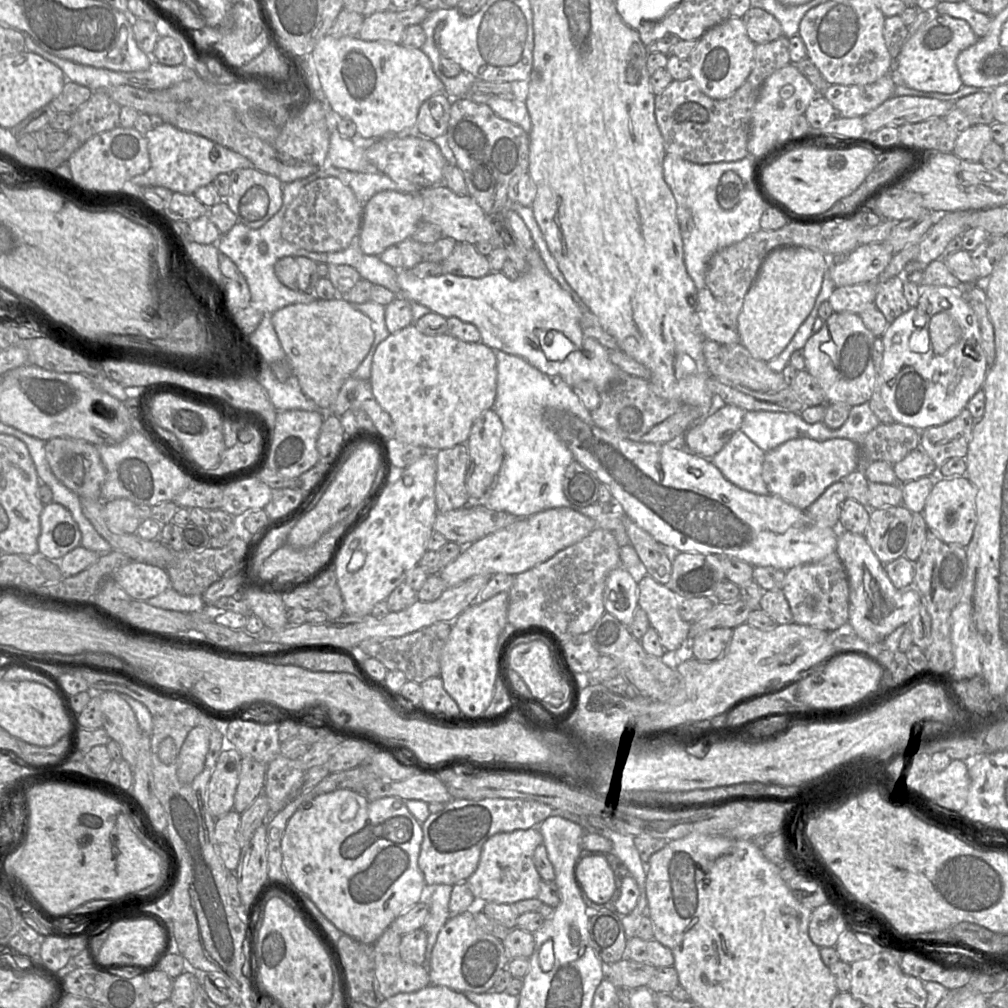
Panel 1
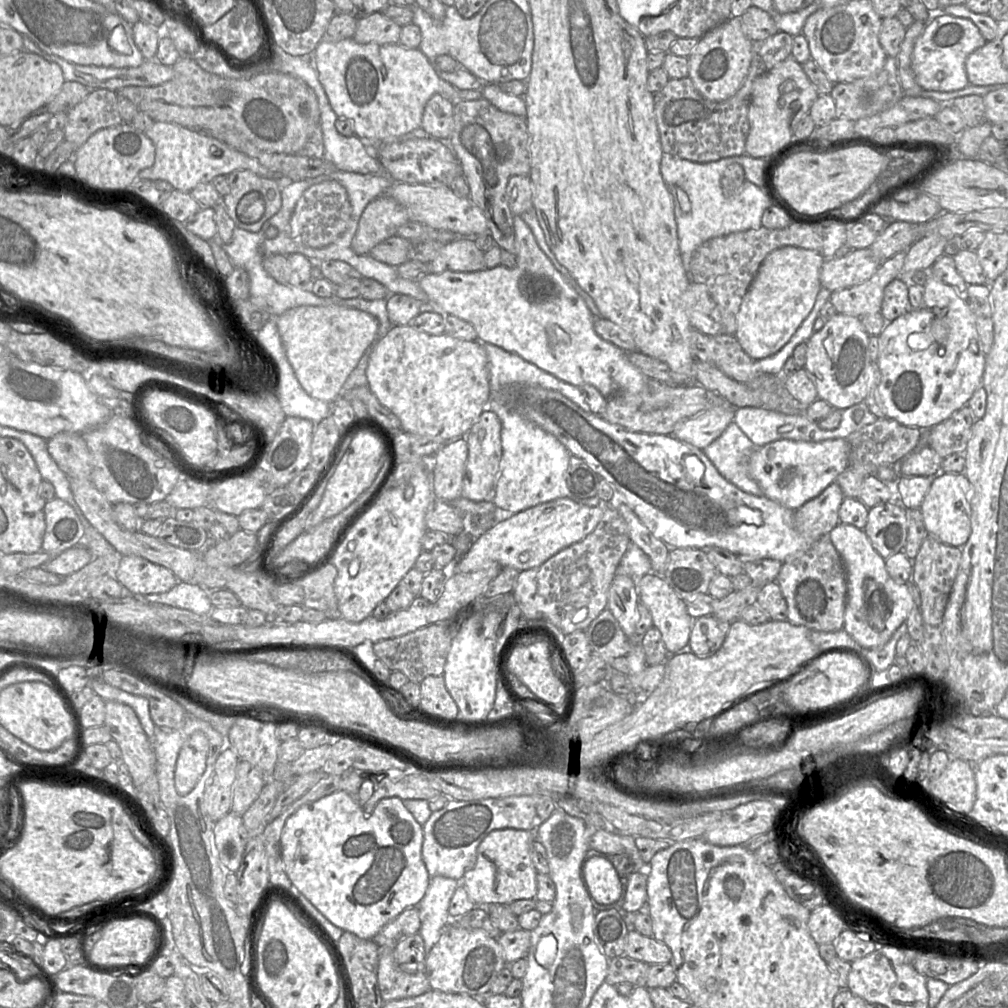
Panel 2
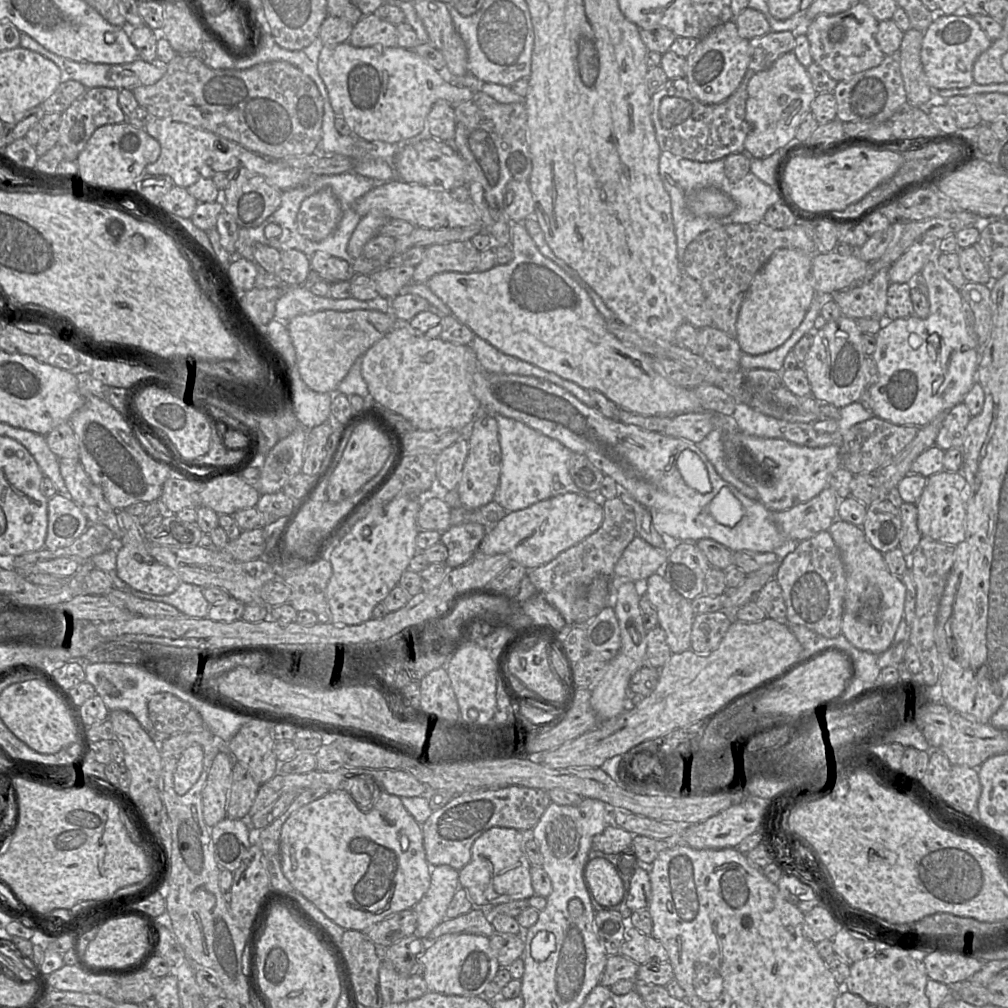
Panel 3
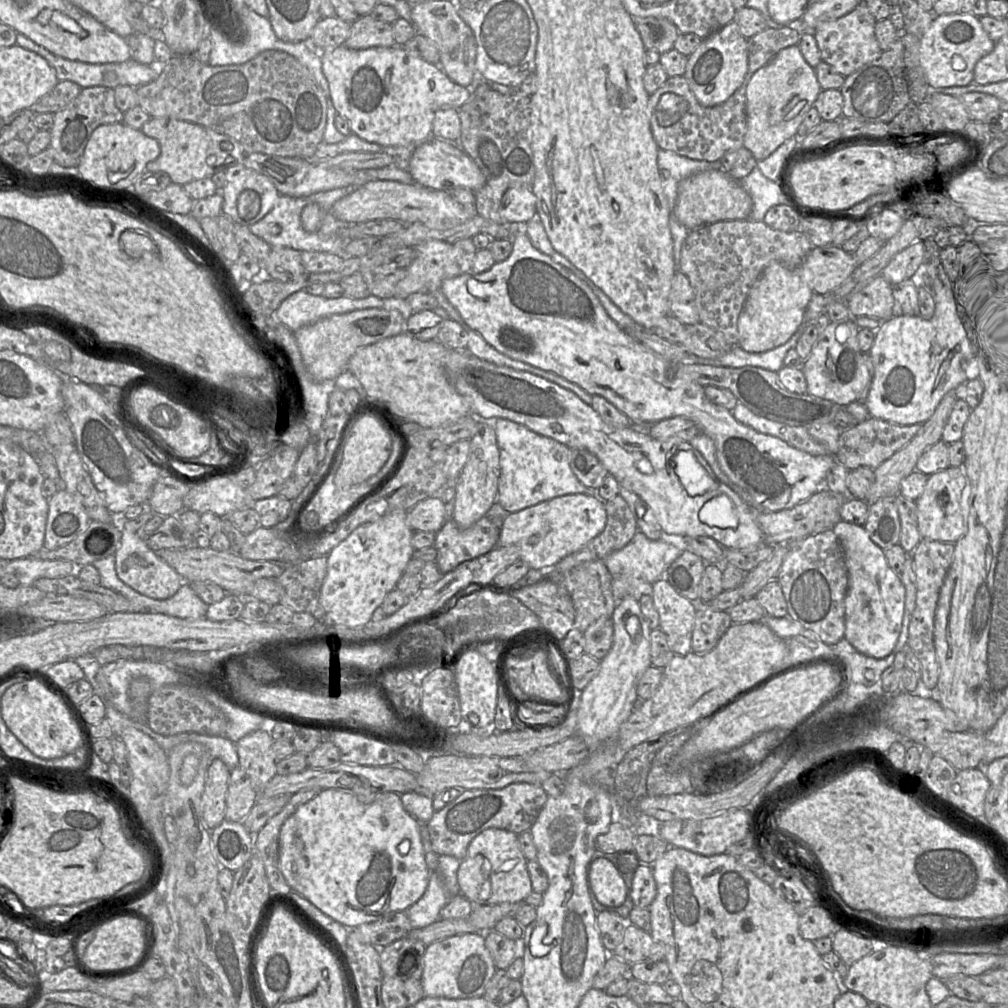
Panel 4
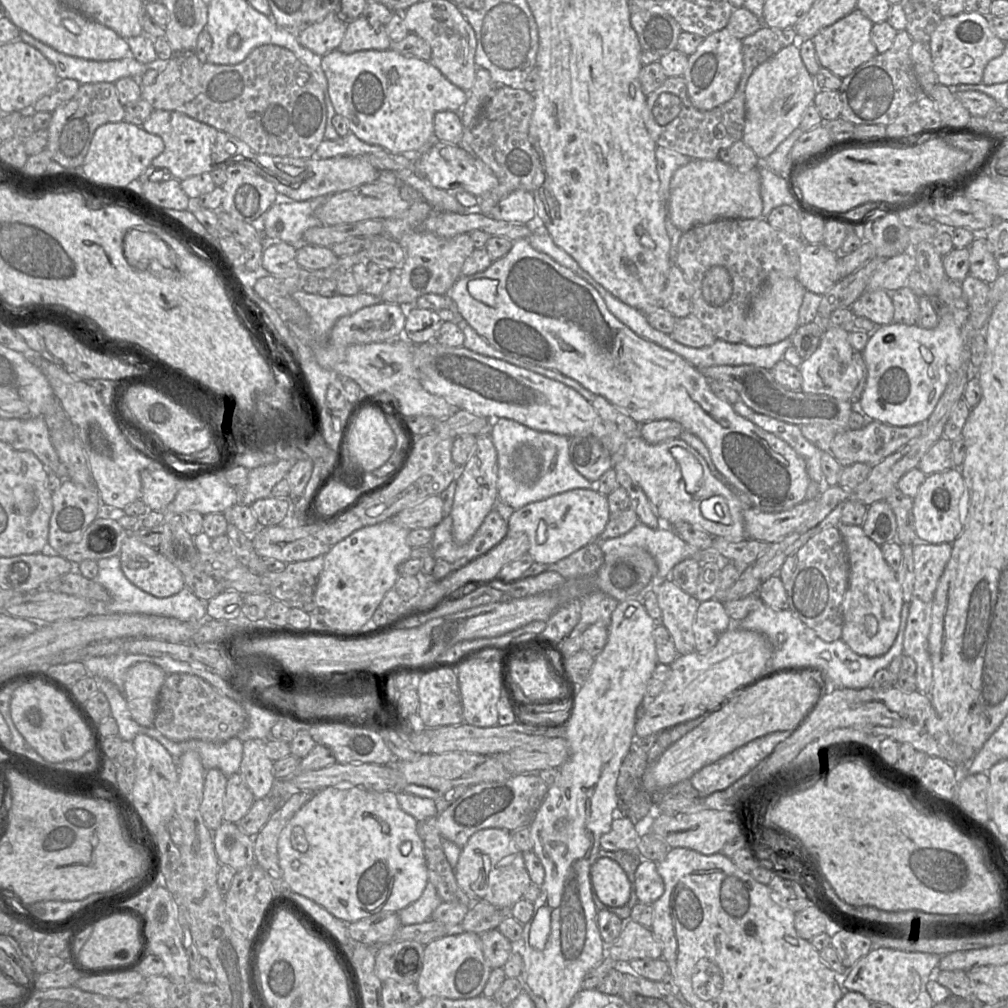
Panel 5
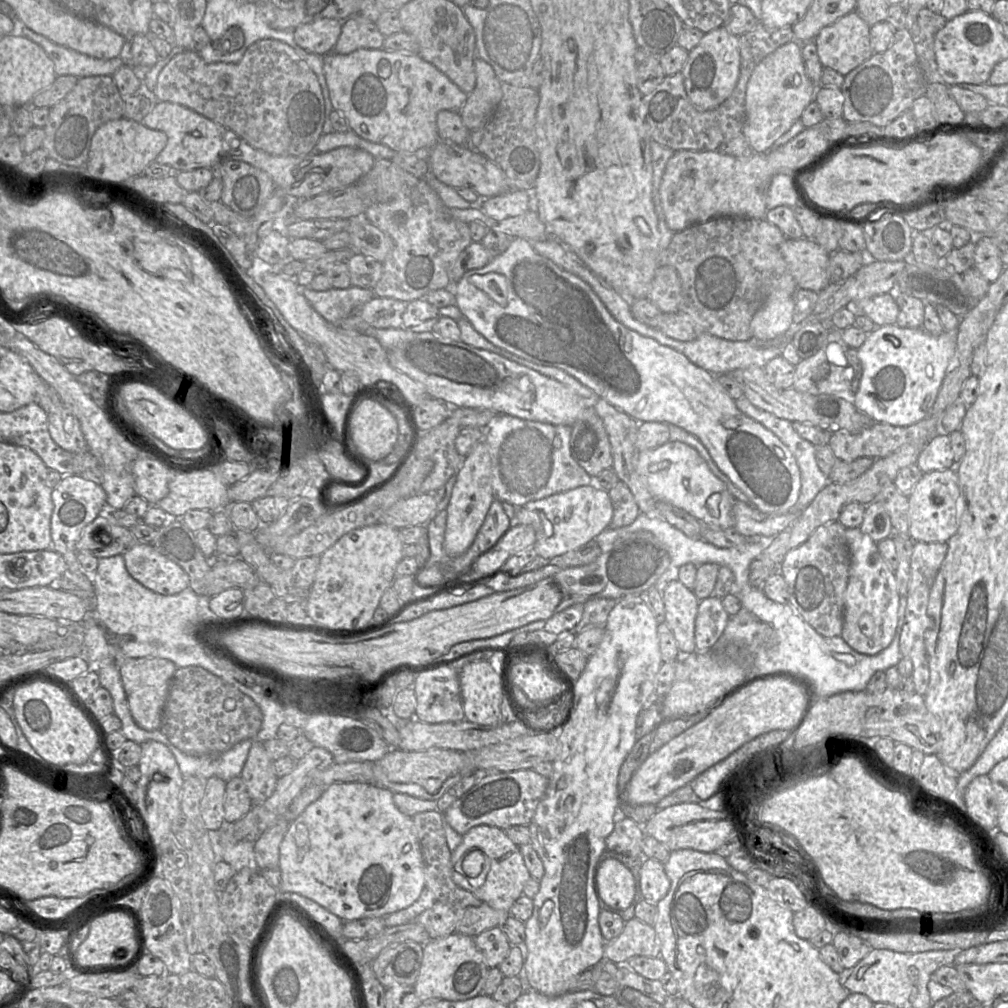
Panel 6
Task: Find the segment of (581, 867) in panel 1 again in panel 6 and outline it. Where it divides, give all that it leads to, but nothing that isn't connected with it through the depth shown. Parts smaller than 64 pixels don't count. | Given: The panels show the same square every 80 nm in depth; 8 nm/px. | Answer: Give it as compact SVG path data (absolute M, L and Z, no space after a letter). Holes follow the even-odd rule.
M608 858L608 859L605 859L605 860L601 861L600 864L598 865L598 868L597 868L597 871L596 871L596 890L597 890L597 894L599 896L599 899L600 899L601 910L602 910L602 904L604 904L604 905L606 905L606 906L608 906L608 907L610 907L614 910L625 910L632 904L634 896L635 896L635 879L634 879L634 876L631 873L631 871L624 864L622 864L617 859Z

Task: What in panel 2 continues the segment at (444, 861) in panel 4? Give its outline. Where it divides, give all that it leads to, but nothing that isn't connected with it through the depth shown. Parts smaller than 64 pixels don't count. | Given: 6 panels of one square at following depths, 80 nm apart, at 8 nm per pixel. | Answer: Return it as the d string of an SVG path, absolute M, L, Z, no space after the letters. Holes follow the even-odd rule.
M445 876L432 877L426 894L418 904L421 919L419 934L425 943L426 957L452 921L449 905L460 882Z

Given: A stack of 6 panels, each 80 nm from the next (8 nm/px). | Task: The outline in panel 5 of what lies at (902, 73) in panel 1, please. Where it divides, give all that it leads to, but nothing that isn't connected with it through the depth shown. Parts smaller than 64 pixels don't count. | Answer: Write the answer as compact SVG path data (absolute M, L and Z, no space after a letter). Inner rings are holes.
M961 12L942 18L930 37L929 51L932 67L938 83L947 87L959 84L980 84L987 63L1000 56L1005 41L995 35L991 29L990 17L979 12Z

